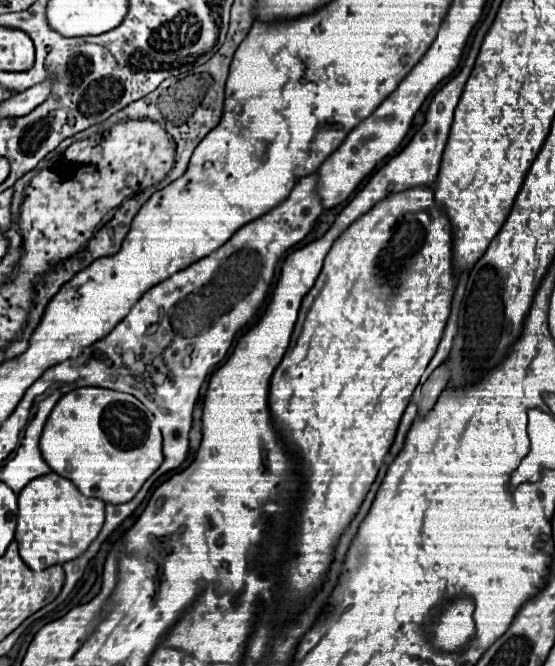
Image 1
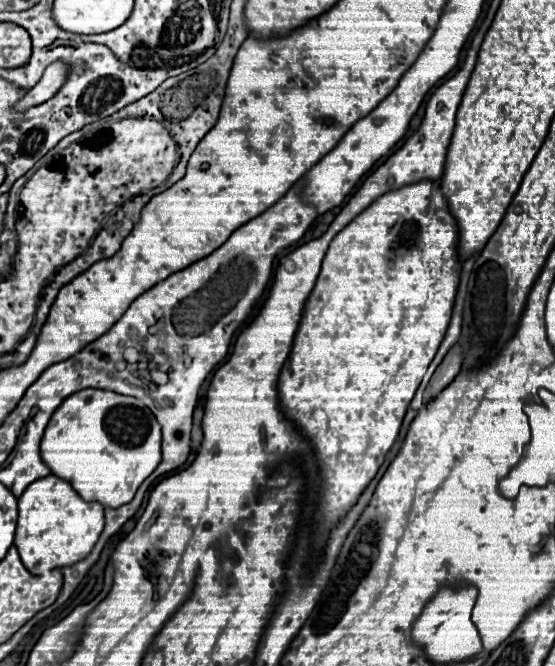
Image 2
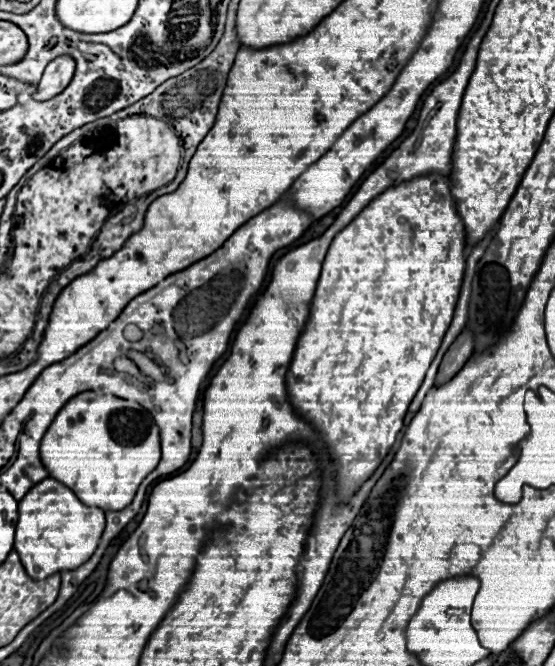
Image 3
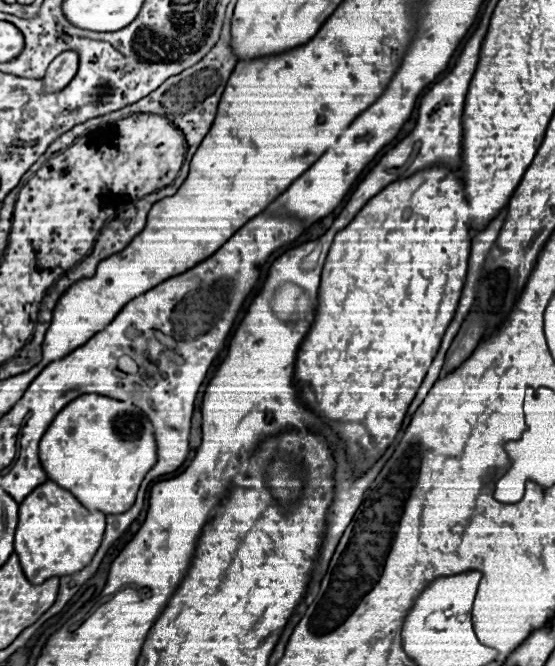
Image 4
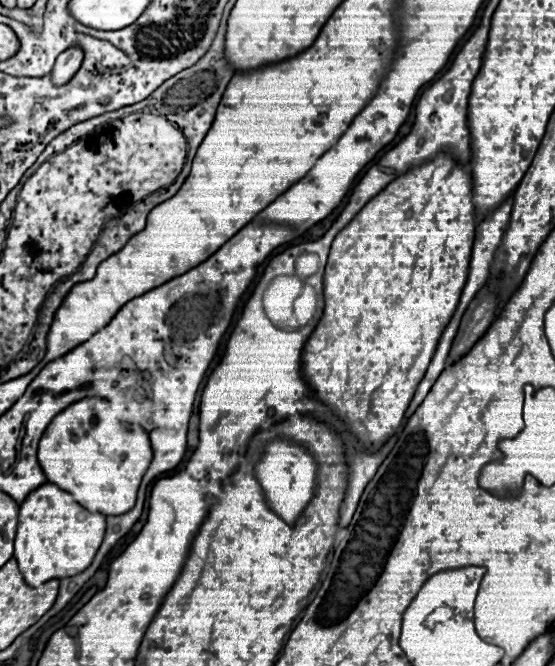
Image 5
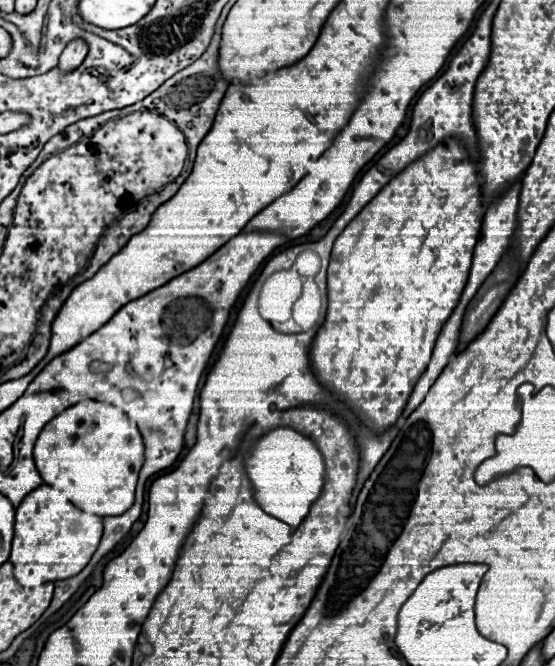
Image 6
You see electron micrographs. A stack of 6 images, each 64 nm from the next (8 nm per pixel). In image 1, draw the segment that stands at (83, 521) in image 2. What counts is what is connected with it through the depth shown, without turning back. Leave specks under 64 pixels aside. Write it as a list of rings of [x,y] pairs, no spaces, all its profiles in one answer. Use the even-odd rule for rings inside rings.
[[[56,472],[44,474],[22,488],[18,494],[16,542],[22,560],[32,570],[44,570],[64,560],[76,558],[98,536],[104,524],[104,502],[86,498],[80,490]]]

